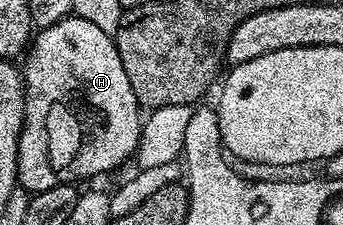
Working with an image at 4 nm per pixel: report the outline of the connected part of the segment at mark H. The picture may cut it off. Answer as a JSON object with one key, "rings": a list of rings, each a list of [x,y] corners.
{"rings":[[[78,16],[62,18],[57,24],[44,26],[34,35],[29,49],[26,51],[27,67],[22,67],[23,75],[23,99],[25,100],[25,112],[23,113],[23,131],[19,137],[19,155],[17,156],[17,182],[22,189],[36,194],[45,192],[45,188],[54,186],[66,186],[76,184],[83,179],[98,179],[98,174],[107,174],[115,170],[127,157],[129,159],[136,153],[139,144],[139,136],[142,132],[144,119],[141,115],[141,107],[137,96],[133,96],[133,84],[129,84],[129,76],[125,72],[125,64],[121,60],[119,50],[115,46],[115,39],[110,34],[101,32],[97,24],[89,24],[89,20]]]}

